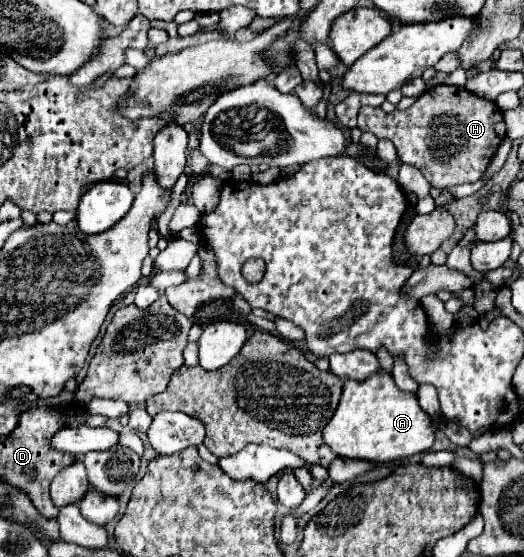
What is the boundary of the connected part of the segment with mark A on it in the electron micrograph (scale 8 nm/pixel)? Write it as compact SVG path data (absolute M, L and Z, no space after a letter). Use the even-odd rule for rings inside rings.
M374 373L366 381L344 381L338 409L324 427L322 437L324 445L338 457L388 463L430 451L434 429L430 417L420 409L416 395L400 391L390 375Z

